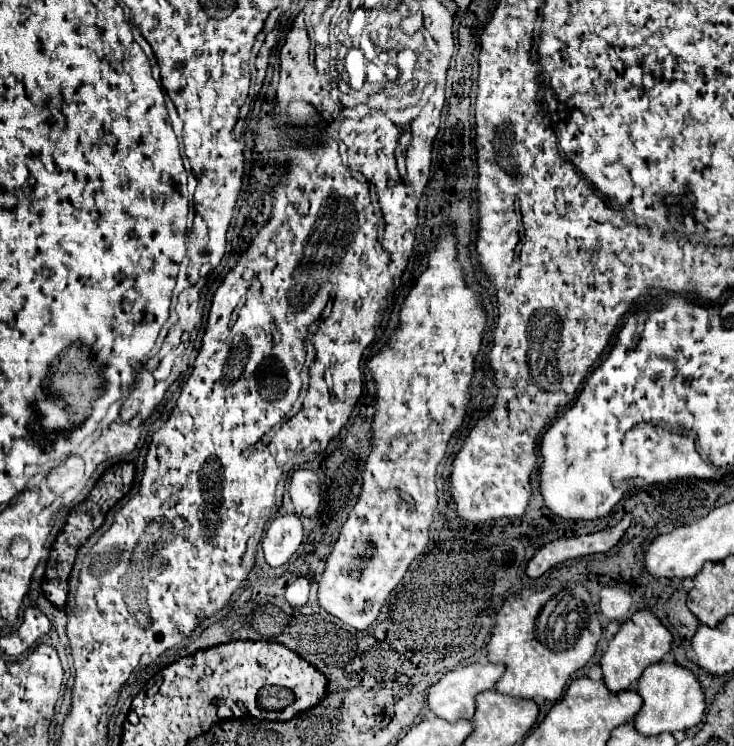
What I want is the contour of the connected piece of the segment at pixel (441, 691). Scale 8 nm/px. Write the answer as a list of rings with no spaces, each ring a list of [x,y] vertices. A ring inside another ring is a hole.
[[[474,663],[474,665],[452,669],[436,685],[430,687],[428,705],[438,717],[442,717],[450,723],[456,723],[458,719],[472,719],[472,715],[476,711],[476,695],[492,689],[504,671],[506,671],[504,663],[486,663],[486,665]]]

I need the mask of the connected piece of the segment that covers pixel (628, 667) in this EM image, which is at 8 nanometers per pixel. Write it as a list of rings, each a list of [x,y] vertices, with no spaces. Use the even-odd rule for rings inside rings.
[[[650,611],[634,613],[632,619],[622,623],[620,631],[608,643],[608,649],[604,651],[604,655],[600,659],[600,665],[604,671],[604,683],[614,693],[628,689],[630,685],[634,685],[640,679],[644,669],[648,665],[658,663],[670,651],[670,647],[672,647],[672,633],[660,623],[660,619],[654,613],[650,613]]]

